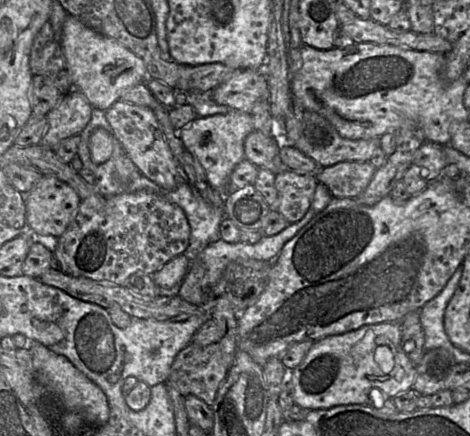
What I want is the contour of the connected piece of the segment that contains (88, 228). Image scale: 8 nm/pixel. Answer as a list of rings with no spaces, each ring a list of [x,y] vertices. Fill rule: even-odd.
[[[137,191],[104,197],[99,195],[82,199],[66,230],[57,238],[55,263],[64,273],[92,280],[108,280],[125,285],[126,279],[136,273],[152,275],[174,257],[187,251],[190,226],[183,210],[163,196],[149,191]]]

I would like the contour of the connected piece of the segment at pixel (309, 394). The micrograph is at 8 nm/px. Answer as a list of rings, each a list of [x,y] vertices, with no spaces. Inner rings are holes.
[[[398,323],[365,325],[359,329],[331,335],[314,342],[304,360],[289,371],[296,405],[309,410],[329,409],[339,405],[365,404],[372,388],[378,388],[388,397],[409,391],[416,377],[414,366],[405,352]],[[378,346],[390,348],[394,367],[385,374],[374,360]]]

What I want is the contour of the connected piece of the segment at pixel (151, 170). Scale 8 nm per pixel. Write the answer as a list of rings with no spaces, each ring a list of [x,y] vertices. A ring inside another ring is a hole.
[[[119,99],[105,111],[105,117],[111,133],[144,176],[165,190],[173,190],[184,182],[153,109]]]

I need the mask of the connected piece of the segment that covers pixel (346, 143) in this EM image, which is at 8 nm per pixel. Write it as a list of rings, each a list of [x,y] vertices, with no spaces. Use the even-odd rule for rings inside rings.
[[[304,110],[299,138],[293,147],[326,168],[346,161],[369,161],[380,147],[380,138],[344,138],[324,117]]]

